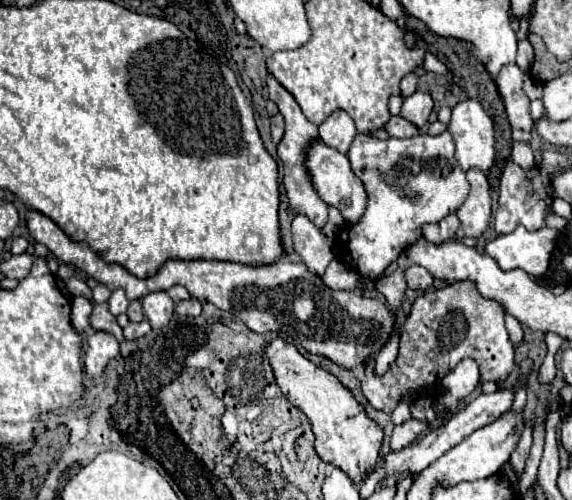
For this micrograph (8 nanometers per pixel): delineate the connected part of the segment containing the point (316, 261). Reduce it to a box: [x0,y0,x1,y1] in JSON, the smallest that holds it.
[291,215,335,275]

